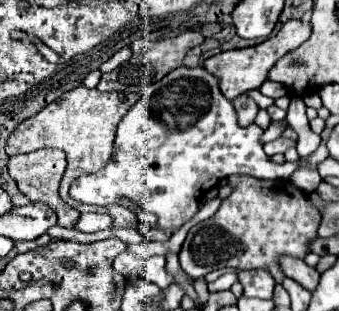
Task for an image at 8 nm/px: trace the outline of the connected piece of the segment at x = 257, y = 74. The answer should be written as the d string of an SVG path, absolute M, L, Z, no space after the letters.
M289 20L283 24L283 28L271 36L269 40L257 44L257 46L251 46L251 48L241 48L241 50L229 50L229 52L221 52L221 54L215 54L211 58L207 58L203 62L203 66L213 72L215 76L221 76L221 92L227 100L233 100L241 94L247 94L249 90L255 90L259 88L265 80L267 80L267 72L271 70L271 66L281 58L285 56L285 52L289 50L295 50L299 44L303 44L307 38L311 36L311 24L303 24L299 20Z

